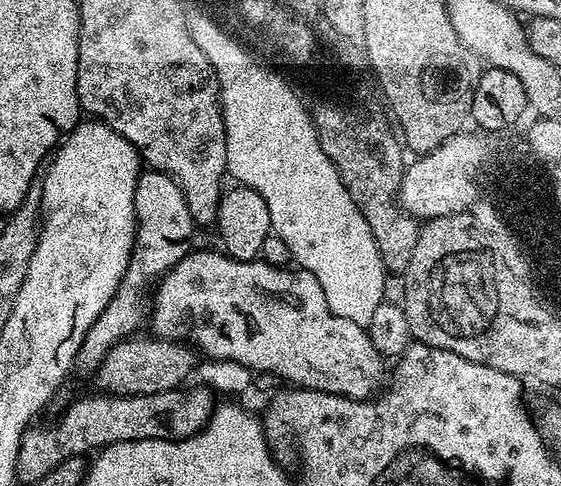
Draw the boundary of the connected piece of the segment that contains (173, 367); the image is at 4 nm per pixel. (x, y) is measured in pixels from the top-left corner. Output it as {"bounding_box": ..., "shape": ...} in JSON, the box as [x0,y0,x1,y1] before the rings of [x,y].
{"bounding_box":[95,336,197,394],"shape":[[[132,336],[117,342],[103,356],[95,373],[98,391],[107,394],[154,394],[176,390],[184,383],[181,381],[192,372],[197,362],[194,347],[181,340],[139,337]]]}

